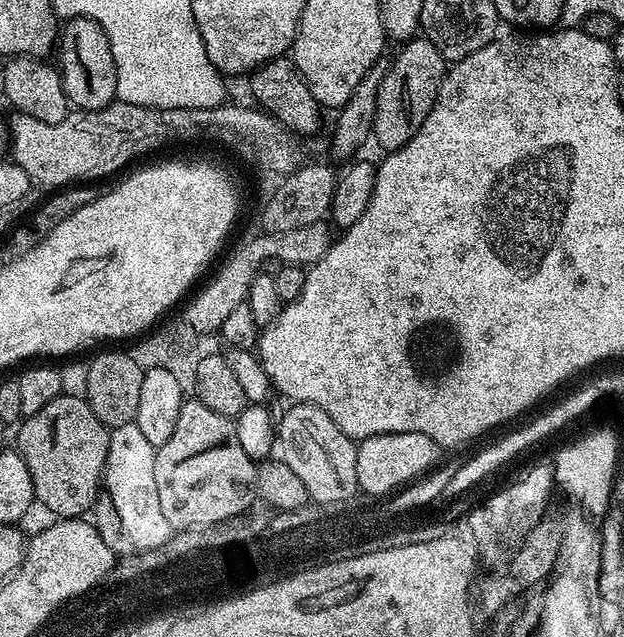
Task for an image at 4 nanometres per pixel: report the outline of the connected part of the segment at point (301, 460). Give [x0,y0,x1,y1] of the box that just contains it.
[274,403,359,505]

